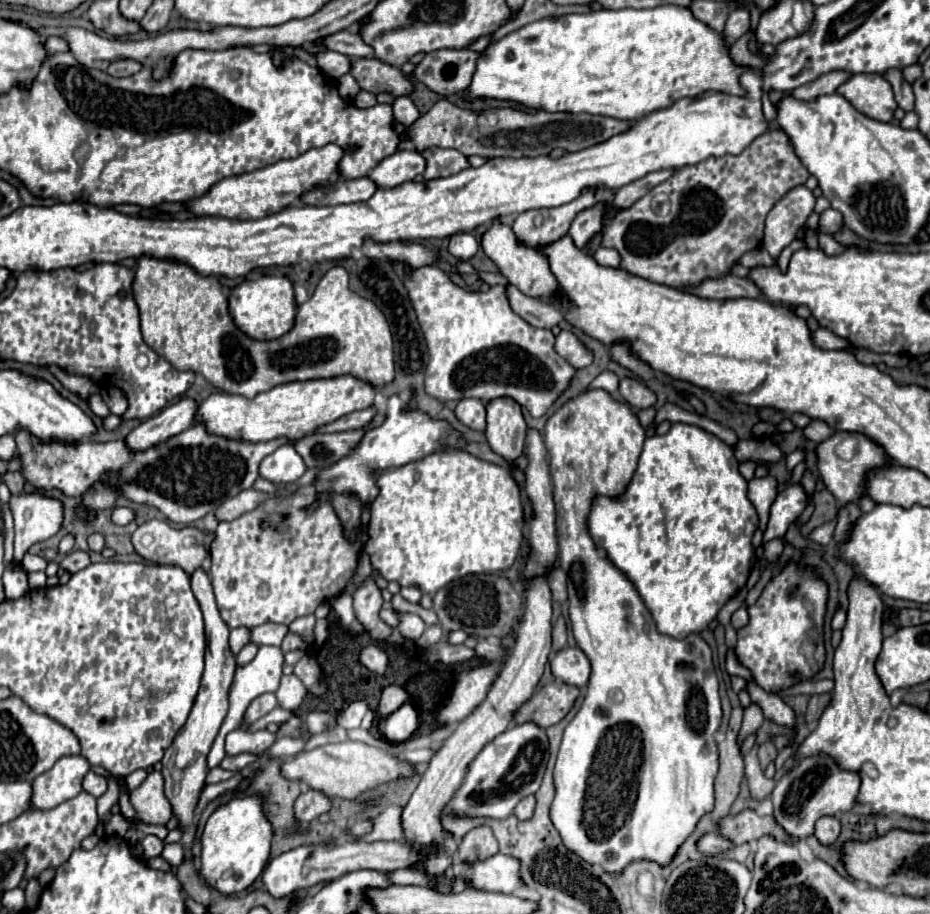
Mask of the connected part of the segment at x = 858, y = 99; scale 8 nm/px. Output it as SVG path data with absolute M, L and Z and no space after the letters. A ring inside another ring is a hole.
M854 74L838 90L858 112L880 120L892 122L898 108L890 84L880 74Z

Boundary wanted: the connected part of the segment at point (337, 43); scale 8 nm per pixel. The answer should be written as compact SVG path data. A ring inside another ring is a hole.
M356 24L350 26L348 30L334 32L332 36L326 36L322 40L326 40L326 48L336 50L340 54L346 54L350 58L370 58L370 56L374 56L374 48L362 40L362 34L360 34Z

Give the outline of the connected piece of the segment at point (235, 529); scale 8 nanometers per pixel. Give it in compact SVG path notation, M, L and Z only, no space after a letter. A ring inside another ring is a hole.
M310 484L286 496L266 498L254 510L242 514L240 518L232 522L220 522L214 532L214 540L210 544L210 580L222 620L230 628L256 628L266 622L292 624L296 618L314 614L320 604L340 596L346 590L358 568L360 552L362 524L354 530L354 540L350 540L332 508L328 492L318 492Z

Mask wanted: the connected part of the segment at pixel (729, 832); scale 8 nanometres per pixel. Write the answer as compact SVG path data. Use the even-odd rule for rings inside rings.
M744 810L738 816L728 816L722 820L720 834L734 844L752 842L762 836L774 836L780 842L794 842L794 838L784 832L774 816L758 816L754 810Z

